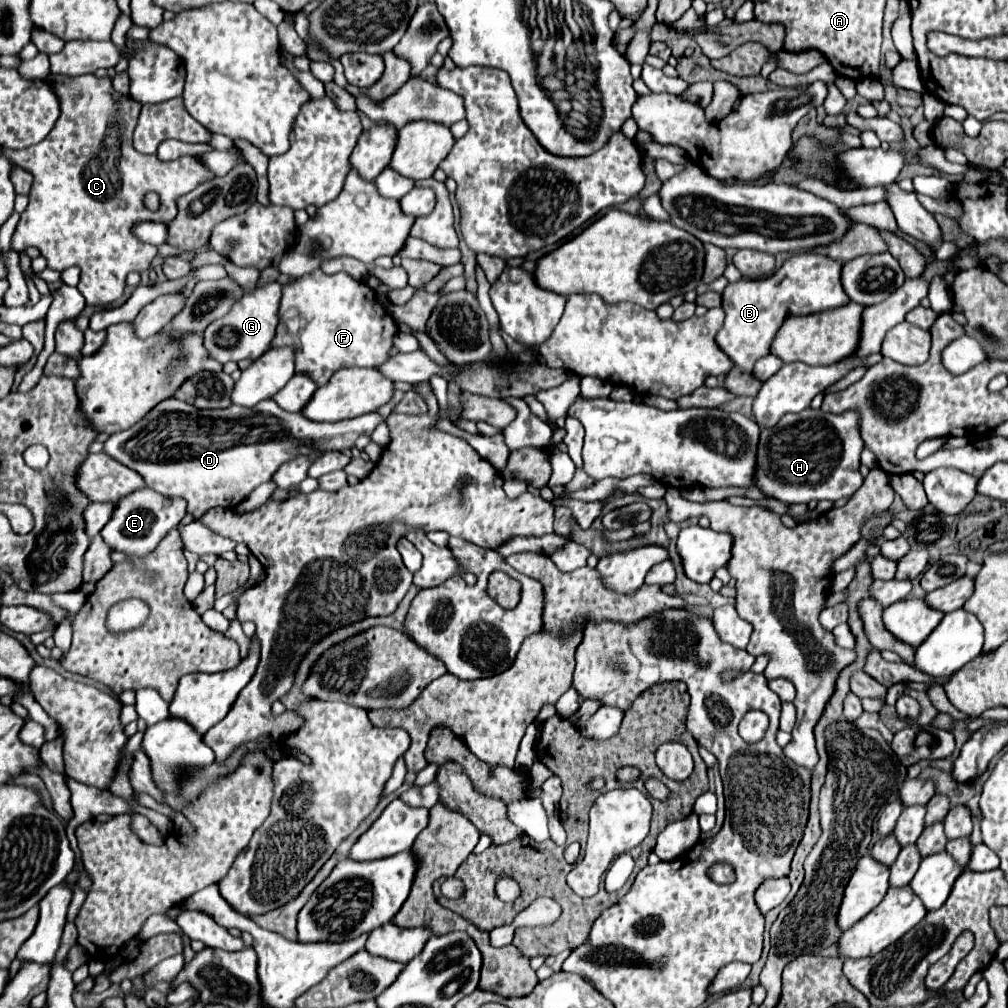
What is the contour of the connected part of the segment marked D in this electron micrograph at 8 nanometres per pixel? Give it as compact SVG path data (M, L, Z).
M169 397L157 403L131 429L109 435L103 451L137 471L149 489L169 497L183 497L187 511L199 519L213 507L233 509L239 505L255 487L269 481L277 465L299 455L351 449L361 435L371 437L381 423L387 423L387 417L379 411L337 423L315 423L299 413L281 409L271 399L251 409L237 405L227 409L197 409Z

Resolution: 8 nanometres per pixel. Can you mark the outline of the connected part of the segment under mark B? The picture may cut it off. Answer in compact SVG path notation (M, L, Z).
M797 253L783 263L783 267L765 281L737 281L723 291L725 325L715 341L721 351L741 371L751 371L755 361L769 353L771 341L789 315L811 315L827 309L837 309L849 303L841 287L841 261L833 261L815 253Z

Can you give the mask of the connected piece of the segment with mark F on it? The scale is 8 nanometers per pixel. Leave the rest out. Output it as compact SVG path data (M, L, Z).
M321 269L295 279L283 287L283 299L279 309L279 325L271 347L289 347L295 353L297 371L307 371L317 385L329 381L329 377L343 367L377 367L389 357L391 339L397 333L395 319L375 301L375 291L363 281L349 277L347 273L327 275Z

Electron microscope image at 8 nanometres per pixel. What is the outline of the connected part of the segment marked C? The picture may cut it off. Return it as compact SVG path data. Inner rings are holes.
M89 73L89 75L75 77L75 79L73 79L73 77L65 77L65 75L49 75L47 81L49 81L49 85L51 85L51 91L59 97L59 105L61 105L61 117L59 117L59 121L55 123L55 127L51 129L51 133L49 133L41 143L33 145L33 147L29 147L29 149L21 149L21 151L7 151L7 157L9 157L13 163L17 163L19 167L23 167L25 171L29 171L29 173L33 175L33 185L31 185L31 191L29 191L29 205L27 205L27 209L21 213L21 219L19 219L17 229L15 229L15 233L13 233L13 239L11 239L11 247L13 247L15 251L23 251L23 249L27 249L27 247L37 247L37 249L41 251L41 255L47 259L47 267L49 267L49 269L61 271L61 269L73 267L73 265L79 267L79 269L81 269L79 291L81 291L81 295L85 297L87 305L105 307L105 305L111 305L113 301L117 301L117 299L123 297L123 287L125 287L125 277L127 277L127 273L131 273L131 271L141 273L141 271L149 269L153 257L157 255L157 247L153 247L153 245L143 245L141 241L135 241L135 237L131 235L131 225L133 225L135 221L143 221L143 219L145 219L145 221L169 223L169 221L177 215L177 205L175 205L177 197L189 193L197 183L201 183L201 181L213 177L213 173L211 173L209 169L205 169L203 165L199 165L191 155L181 157L181 159L175 159L175 161L159 161L157 155L143 155L143 153L137 153L137 151L133 149L133 145L131 145L131 137L133 137L133 129L135 129L135 125L137 125L137 117L139 117L139 111L141 111L141 103L135 103L129 95L123 95L123 97L121 97L121 95L113 89L111 77L109 77L109 75L107 75L107 77L95 77L95 75ZM147 191L159 193L159 197L161 197L161 207L159 207L157 211L145 209L143 197L145 197Z

